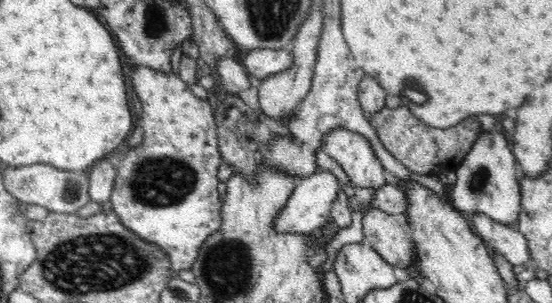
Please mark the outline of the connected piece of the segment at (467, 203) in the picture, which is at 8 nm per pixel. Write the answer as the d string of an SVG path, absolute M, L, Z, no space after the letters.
M478 133L470 151L454 167L456 183L451 205L462 215L484 214L494 222L516 229L521 215L521 183L516 158L502 133Z

